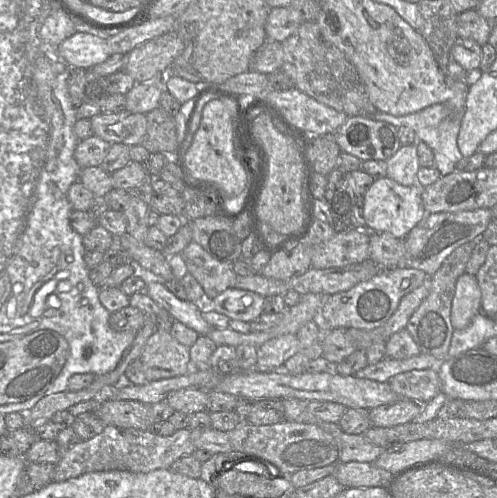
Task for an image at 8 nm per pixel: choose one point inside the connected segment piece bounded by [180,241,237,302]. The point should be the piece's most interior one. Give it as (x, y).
(215, 277)

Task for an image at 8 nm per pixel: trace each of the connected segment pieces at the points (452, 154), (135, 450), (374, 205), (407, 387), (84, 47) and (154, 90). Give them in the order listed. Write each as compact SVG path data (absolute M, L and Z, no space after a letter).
M448 77L447 85L449 87L449 99L446 104L435 104L422 111L403 116L392 116L382 112L370 116L374 120L385 121L397 128L405 126L413 129L418 141L425 142L432 149L435 157L434 167L437 168L441 176L451 174L463 157L458 148L457 140L470 89L470 85L466 82L450 80Z
M106 426L95 437L79 441L64 452L55 466L55 482L63 482L86 473L102 471L129 471L148 473L158 469L168 469L179 458L193 454L196 450L188 428L175 430L169 436L157 436L148 430L124 429Z
M387 176L376 180L364 195L366 229L372 233L389 233L404 239L427 214L422 202L422 190L418 184L404 186Z
M435 369L401 373L392 377L388 384L400 397L422 405L441 393L441 380Z
M75 32L59 46L64 61L74 69L92 69L109 56L106 39L86 32Z
M163 79L136 83L125 94L125 110L147 114L156 107L159 107L159 101L163 91L166 91Z

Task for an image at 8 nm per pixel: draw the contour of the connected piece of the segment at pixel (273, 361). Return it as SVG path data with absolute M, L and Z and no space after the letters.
M286 334L273 338L258 347L255 370L258 372L281 370L286 361L297 352L299 352L297 335Z

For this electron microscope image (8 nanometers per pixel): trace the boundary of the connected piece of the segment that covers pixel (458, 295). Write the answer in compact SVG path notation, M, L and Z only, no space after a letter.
M464 273L456 282L456 290L452 300L451 323L455 330L465 329L473 317L481 312L481 290L475 276Z

